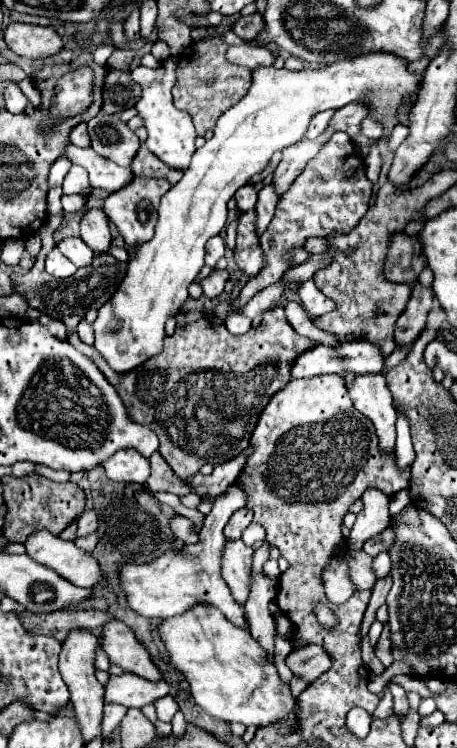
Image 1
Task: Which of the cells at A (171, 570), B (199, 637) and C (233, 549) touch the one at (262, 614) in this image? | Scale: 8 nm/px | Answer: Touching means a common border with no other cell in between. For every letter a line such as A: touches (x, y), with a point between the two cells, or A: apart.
A: touches (246, 618)
B: touches (260, 645)
C: touches (248, 587)

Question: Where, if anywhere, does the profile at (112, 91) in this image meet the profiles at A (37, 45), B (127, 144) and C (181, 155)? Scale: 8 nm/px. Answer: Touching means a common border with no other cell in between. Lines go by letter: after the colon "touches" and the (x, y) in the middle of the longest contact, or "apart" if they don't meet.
A: apart
B: touches (109, 113)
C: touches (137, 84)

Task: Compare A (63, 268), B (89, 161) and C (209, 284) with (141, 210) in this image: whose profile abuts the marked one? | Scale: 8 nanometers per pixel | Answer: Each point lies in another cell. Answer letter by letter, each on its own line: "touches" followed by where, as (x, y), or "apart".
A: apart
B: touches (124, 186)
C: apart

